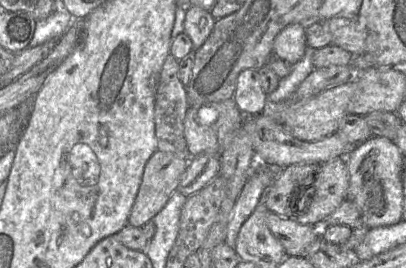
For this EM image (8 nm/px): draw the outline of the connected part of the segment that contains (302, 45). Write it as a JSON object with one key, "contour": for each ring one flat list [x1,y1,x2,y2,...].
{"contour":[[304,23,286,26,275,37,273,56,293,65,305,54,307,47]]}

